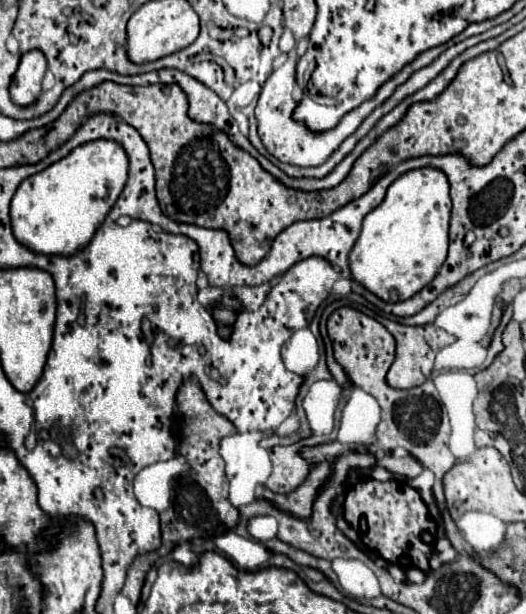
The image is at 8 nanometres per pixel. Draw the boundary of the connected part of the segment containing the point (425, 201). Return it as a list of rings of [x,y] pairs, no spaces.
[[[420,168],[420,170],[408,170],[400,178],[396,178],[382,200],[380,206],[376,206],[372,212],[366,214],[362,232],[350,252],[350,270],[356,282],[360,282],[364,288],[374,292],[384,302],[400,302],[408,300],[412,294],[422,290],[440,270],[440,266],[446,260],[448,252],[448,228],[450,228],[450,186],[448,178],[438,168]]]

